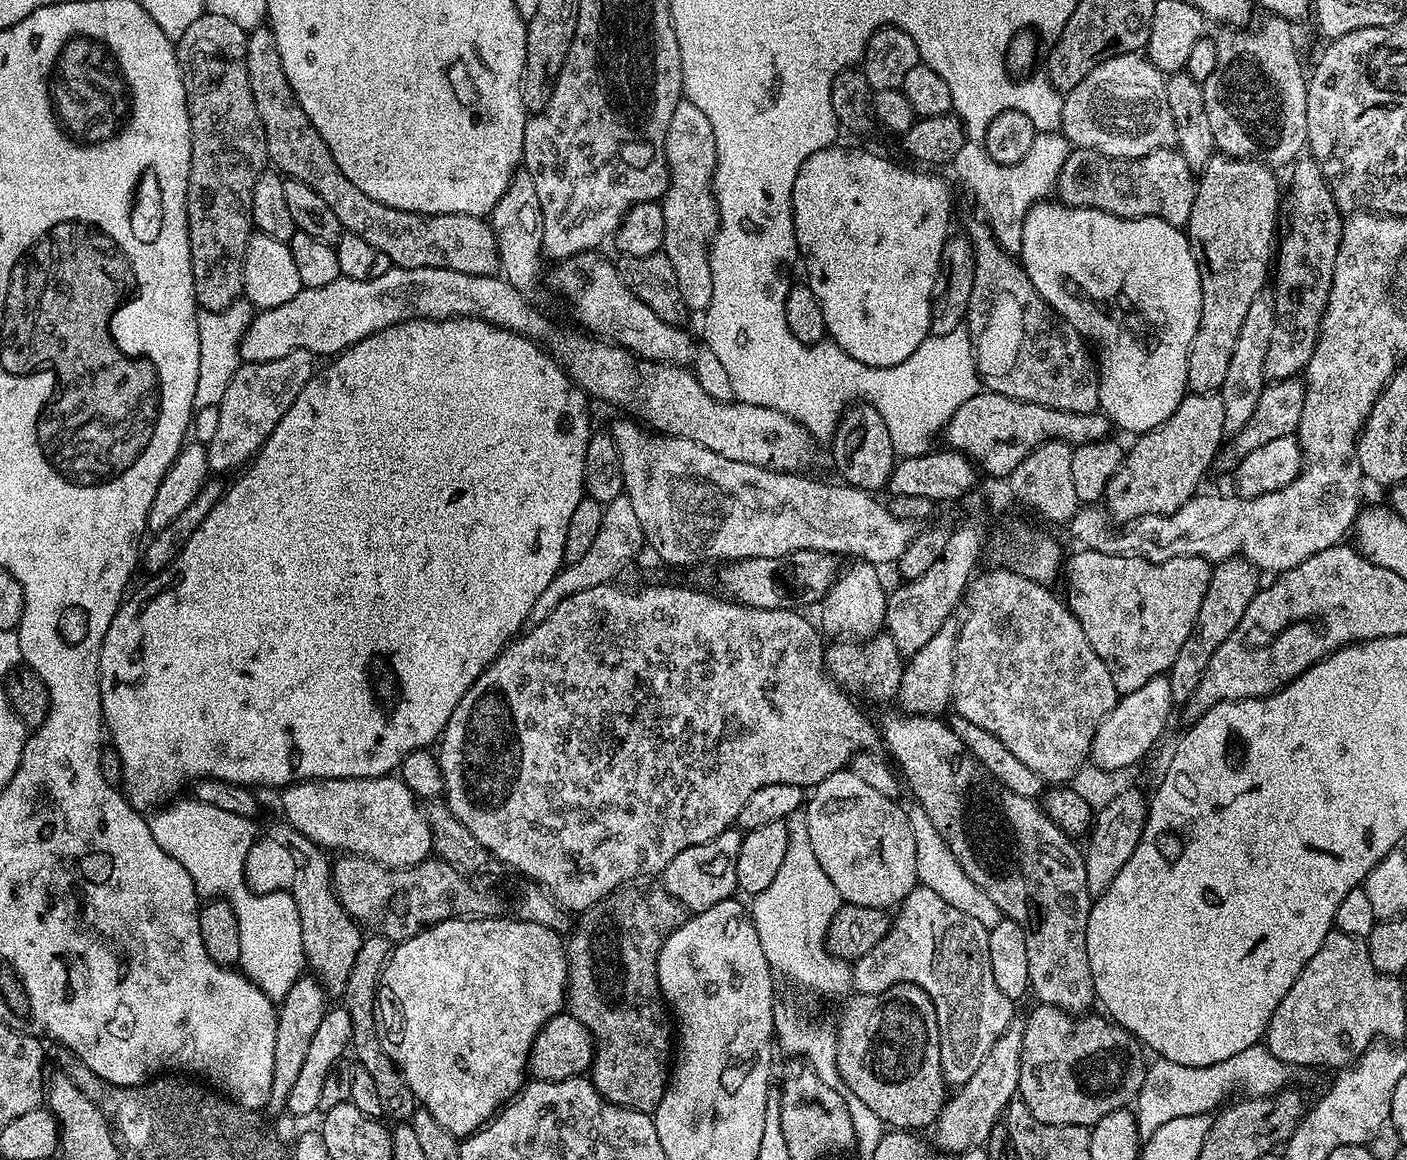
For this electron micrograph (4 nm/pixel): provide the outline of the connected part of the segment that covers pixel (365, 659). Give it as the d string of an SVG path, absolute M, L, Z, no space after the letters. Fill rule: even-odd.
M458 316L458 317L455 317L455 318L453 318L453 319L451 319L451 320L407 320L407 321L406 321L406 322L402 322L402 323L401 323L401 324L391 324L391 326L390 326L390 327L388 327L388 328L383 328L383 329L382 329L382 330L378 330L378 331L377 331L377 332L375 332L375 333L374 333L374 334L370 334L370 335L369 335L369 336L367 336L367 337L366 337L366 338L362 338L362 339L361 339L361 340L359 340L359 342L357 342L357 344L352 344L352 345L351 345L351 346L350 346L350 347L349 347L349 348L348 348L348 349L346 349L346 351L344 351L344 352L341 352L341 353L339 353L339 355L337 355L337 356L336 356L336 357L335 357L335 359L333 359L333 360L332 360L332 361L331 361L331 362L328 362L328 363L325 363L325 364L328 364L328 365L326 365L326 366L325 366L325 368L324 368L324 369L322 369L322 370L321 370L321 372L320 372L320 369L319 369L319 370L316 370L316 371L313 371L313 373L312 373L312 377L311 377L311 378L310 378L310 382L306 382L306 386L302 386L302 394L298 394L298 398L294 398L294 402L293 402L293 403L292 403L292 405L291 405L291 406L290 406L290 410L286 410L286 414L282 414L282 418L281 418L281 419L280 419L280 421L279 421L279 422L278 422L278 426L274 426L274 430L273 430L273 431L272 431L272 432L271 432L271 433L270 433L270 435L269 435L269 436L268 436L268 437L267 437L267 438L266 438L266 442L265 442L265 443L264 443L264 444L263 444L263 446L262 446L262 447L260 447L260 450L259 450L259 452L257 452L257 453L256 453L256 455L255 455L255 457L254 457L254 459L253 459L253 460L252 460L252 461L251 461L251 463L249 463L249 464L248 464L248 465L247 465L247 468L246 468L246 471L245 471L245 472L244 472L244 473L243 473L243 475L244 475L244 474L245 474L245 476L244 476L244 477L242 477L242 478L241 478L241 480L236 480L236 481L234 481L234 482L233 482L233 484L232 484L232 489L230 489L230 490L229 490L229 492L228 492L228 489L227 489L227 491L225 491L225 492L224 492L224 493L223 493L223 495L221 495L221 497L220 497L220 500L219 500L219 501L218 501L218 502L217 502L217 503L216 503L216 505L214 505L214 506L213 506L213 507L212 507L212 509L211 509L211 510L210 510L210 514L206 514L206 518L205 518L205 519L204 519L204 520L203 520L203 522L201 522L201 524L200 524L200 525L199 525L199 526L198 526L198 530L194 530L194 534L193 534L193 535L192 535L192 536L191 536L191 538L190 538L190 539L189 539L189 540L187 540L187 541L186 541L186 543L185 543L185 544L184 544L184 545L183 545L183 546L182 546L182 550L181 550L181 551L180 551L180 553L179 553L179 554L178 554L178 555L176 555L176 558L175 558L175 560L173 560L173 561L172 561L172 563L171 563L171 564L169 564L169 565L168 565L168 567L166 567L166 568L164 568L164 569L162 569L162 570L161 570L161 571L160 571L160 572L157 572L157 573L155 573L155 575L153 575L153 576L152 576L152 577L151 577L151 578L148 578L148 579L152 579L152 580L148 580L148 581L146 581L146 582L145 582L145 584L144 584L144 585L142 585L142 586L141 586L141 588L140 588L140 589L138 589L138 590L137 590L137 592L136 592L136 593L134 593L134 592L135 592L135 591L133 591L133 592L132 592L132 593L131 593L131 596L130 596L130 598L128 598L128 599L125 599L125 601L124 601L124 603L123 603L123 604L121 604L121 605L120 605L120 609L119 609L119 610L117 610L117 612L116 612L116 613L115 613L115 614L114 614L114 622L110 622L110 630L106 630L106 638L105 638L105 639L104 639L104 641L103 641L103 642L102 642L102 646L101 646L101 647L100 647L100 701L101 701L101 702L102 702L102 710L103 710L103 711L104 711L104 727L105 727L105 729L106 729L106 732L107 732L107 735L108 735L108 736L109 736L109 737L110 737L110 744L111 744L111 747L113 747L113 748L115 748L115 749L116 749L116 752L117 752L117 754L119 754L119 756L120 756L120 758L121 758L121 770L122 770L122 772L123 772L123 783L122 783L122 788L123 788L123 791L124 791L124 792L125 792L125 793L126 793L126 795L127 795L127 797L128 797L128 802L129 802L129 804L131 804L131 805L132 805L132 807L133 807L133 808L135 808L135 809L137 809L137 810L145 810L145 809L144 809L144 808L148 808L148 809L147 809L147 810L152 810L152 809L155 809L155 808L156 808L156 807L157 807L157 805L159 805L159 804L160 804L160 803L161 803L161 801L160 801L160 802L159 802L159 800L160 800L160 799L162 799L162 798L163 798L163 796L172 796L172 795L173 795L173 796L172 796L172 797L175 797L175 796L176 796L176 795L177 795L177 793L176 793L176 794L175 794L175 792L176 792L176 791L178 791L178 790L179 790L179 788L180 788L180 787L182 787L182 786L183 786L183 784L184 784L184 783L186 783L186 782L187 782L187 780L189 780L189 782L195 782L195 781L197 781L197 780L199 780L199 779L201 779L201 778L203 778L203 777L205 777L205 776L209 776L209 777L210 777L210 778L218 778L218 779L219 779L219 780L224 780L224 781L225 781L225 782L226 782L226 783L227 783L227 784L243 784L243 785L245 785L245 786L257 786L257 785L256 785L256 784L261 784L261 786L262 786L262 787L264 787L264 788L276 788L276 789L275 789L275 790L283 790L283 789L285 789L285 788L287 788L287 787L289 787L289 786L291 786L291 785L294 785L294 784L299 784L299 783L300 783L300 781L302 781L302 780L361 780L361 779L362 779L362 778L374 778L374 777L375 777L375 776L386 776L386 775L389 775L389 774L392 774L392 773L395 773L395 772L396 772L396 771L397 771L397 769L399 769L399 767L400 767L400 763L401 763L401 762L402 762L402 758L406 758L406 754L410 754L410 753L411 753L411 752L413 752L413 751L414 751L414 750L418 750L418 749L419 749L419 748L428 748L428 747L429 747L429 746L432 746L432 745L435 745L435 744L436 744L436 743L437 743L437 741L439 741L439 739L440 739L440 737L441 737L441 736L443 736L443 734L444 734L444 728L445 728L445 726L446 726L446 725L447 725L447 724L448 724L448 723L449 723L449 722L450 722L450 718L451 718L451 717L452 717L452 715L453 715L453 714L454 714L454 710L455 710L455 709L456 709L456 707L457 707L457 706L458 706L458 702L462 702L462 698L463 698L463 697L464 697L464 695L465 695L465 694L466 694L466 690L470 690L470 686L474 686L474 682L475 682L475 681L476 681L476 680L477 680L477 678L478 678L478 677L479 677L479 676L481 676L481 674L482 674L482 673L483 673L483 672L484 672L484 671L486 671L486 669L488 669L488 666L489 666L489 664L491 664L491 663L492 663L492 661L493 661L493 660L495 660L495 659L496 659L496 657L497 657L497 656L499 656L499 655L500 655L500 653L501 653L501 652L503 652L503 651L504 651L504 649L505 649L505 648L507 648L507 647L508 647L508 645L509 645L509 643L510 643L510 641L511 641L511 640L512 640L512 639L513 639L513 637L515 637L515 636L516 636L516 635L517 635L517 633L519 633L519 632L520 632L520 631L521 631L521 629L523 629L523 628L524 628L524 627L525 627L525 624L526 624L526 621L527 621L527 619L528 619L528 615L529 615L529 614L530 614L530 610L534 610L534 602L538 602L538 594L542 594L542 590L546 590L546 586L550 586L550 582L551 582L551 581L552 581L552 579L554 579L554 577L556 577L556 575L557 575L557 574L558 574L558 573L560 573L560 569L561 569L561 567L562 567L562 565L563 565L563 564L564 564L564 563L565 563L565 559L564 559L564 551L565 551L565 550L566 550L566 530L567 530L567 529L568 529L568 527L569 527L569 526L570 526L570 518L571 518L571 517L572 517L572 516L573 516L573 515L574 515L574 510L575 510L575 508L577 508L577 506L578 506L578 502L579 502L579 501L580 501L580 500L583 500L583 499L585 499L585 496L586 496L586 493L585 493L585 491L584 491L584 463L585 463L585 462L586 462L586 446L587 446L587 445L588 445L588 443L589 443L589 442L590 442L590 438L591 438L591 437L592 437L592 434L593 434L593 431L594 431L594 425L592 425L592 420L591 420L591 418L590 418L590 417L588 417L588 403L590 403L590 397L589 397L589 395L588 395L588 393L586 393L586 392L583 392L583 391L582 391L582 389L580 389L580 388L579 388L579 387L578 387L578 385L577 385L577 384L573 384L573 382L572 382L572 379L570 379L570 377L569 377L569 376L568 376L568 374L567 374L567 372L565 372L565 371L564 371L564 369L563 369L563 368L561 368L561 367L560 367L560 363L558 363L558 362L557 362L557 360L556 360L556 357L555 357L555 356L553 356L553 355L551 355L551 354L549 354L549 353L548 353L548 352L547 352L547 351L545 351L545 349L544 349L544 348L543 348L543 347L541 347L541 345L540 345L540 344L539 344L539 343L537 343L537 341L534 341L534 340L530 340L530 339L528 339L528 337L527 337L527 336L519 336L519 334L517 334L517 333L516 333L516 332L511 332L511 331L510 331L510 330L506 330L506 329L505 329L505 328L495 328L495 327L494 327L494 325L493 325L493 324L488 324L488 323L486 323L486 321L484 321L484 320L474 320L474 319L472 319L472 317L470 317L470 316Z

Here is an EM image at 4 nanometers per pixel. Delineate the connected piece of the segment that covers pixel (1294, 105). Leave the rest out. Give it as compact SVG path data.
M1271 14L1263 17L1261 24L1253 23L1245 27L1229 27L1224 32L1215 33L1218 46L1218 66L1214 74L1202 81L1206 118L1210 121L1210 131L1214 134L1217 149L1223 155L1237 158L1255 158L1261 164L1277 166L1291 165L1305 151L1308 143L1306 134L1306 68L1300 65L1296 53L1296 40L1292 37L1293 25L1280 16Z

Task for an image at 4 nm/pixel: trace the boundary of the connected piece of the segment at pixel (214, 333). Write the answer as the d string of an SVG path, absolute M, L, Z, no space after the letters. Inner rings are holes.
M239 300L222 312L201 311L197 315L199 322L199 366L198 383L195 387L196 408L217 407L230 378L241 364L240 344L252 321L254 309L249 302Z

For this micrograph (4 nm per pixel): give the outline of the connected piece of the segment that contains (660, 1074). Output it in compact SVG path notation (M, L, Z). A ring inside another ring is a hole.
M621 886L616 891L611 892L608 896L603 896L598 903L590 906L585 912L579 913L578 919L575 921L574 927L567 937L566 947L568 950L568 991L566 993L566 1011L574 1018L578 1018L578 1022L582 1022L582 1026L586 1026L586 1030L590 1030L592 1041L596 1044L596 1053L592 1059L592 1067L590 1069L590 1079L592 1085L596 1088L596 1093L607 1100L610 1104L617 1104L623 1108L630 1110L638 1110L649 1114L655 1113L656 1108L662 1102L665 1090L668 1089L668 1081L670 1079L670 1061L674 1056L674 1028L670 1023L670 1012L664 1003L664 998L660 994L660 983L658 982L658 954L662 950L662 946L666 942L666 938L670 938L670 934L679 928L686 919L686 909L674 900L663 886L656 888L636 888L640 886Z

